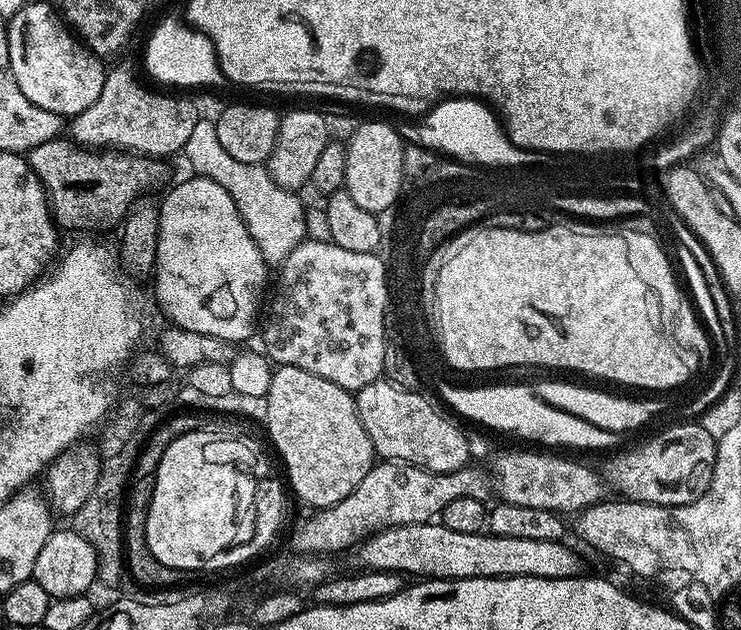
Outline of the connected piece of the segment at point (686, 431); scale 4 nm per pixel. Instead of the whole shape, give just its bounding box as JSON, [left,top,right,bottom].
[602,422,717,506]

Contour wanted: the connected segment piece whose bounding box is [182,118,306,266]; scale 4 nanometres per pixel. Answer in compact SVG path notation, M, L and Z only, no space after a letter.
M200 119L186 141L182 156L188 159L195 175L210 178L210 182L218 182L218 186L229 191L230 198L234 198L234 206L238 206L238 214L242 214L242 222L246 222L246 230L250 230L250 238L258 242L258 250L262 250L262 258L270 266L283 264L286 258L290 258L290 250L304 241L305 202L299 200L300 196L295 191L280 186L264 164L238 162L238 158L231 156L218 139L215 119Z

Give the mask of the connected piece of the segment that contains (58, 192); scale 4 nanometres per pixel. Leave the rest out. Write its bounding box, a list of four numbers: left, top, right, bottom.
[26,138,165,229]

